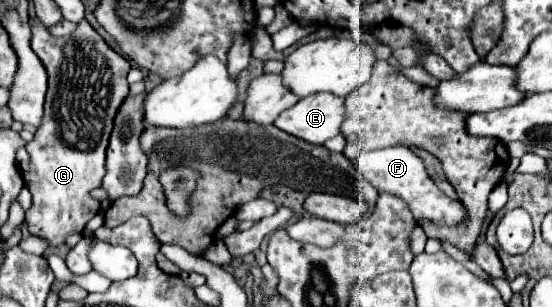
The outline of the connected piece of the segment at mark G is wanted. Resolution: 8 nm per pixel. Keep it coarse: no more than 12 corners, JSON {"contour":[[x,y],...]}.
{"contour":[[83,19],[35,21],[47,69],[25,213],[49,245],[99,211],[131,63]]}

